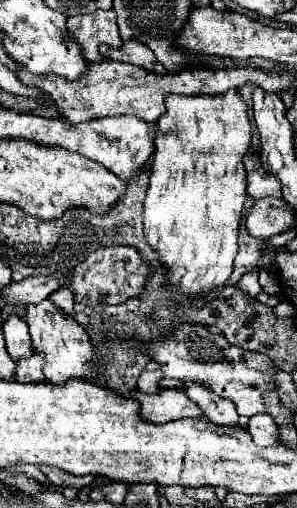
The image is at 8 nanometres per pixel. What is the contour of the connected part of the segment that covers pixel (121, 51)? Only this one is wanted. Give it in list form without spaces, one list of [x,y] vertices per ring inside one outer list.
[[[123,40],[121,48],[101,46],[101,54],[107,60],[117,60],[117,62],[133,64],[133,66],[145,68],[149,72],[161,72],[161,70],[165,70],[163,64],[155,58],[155,54],[145,44],[141,44],[137,40]]]

